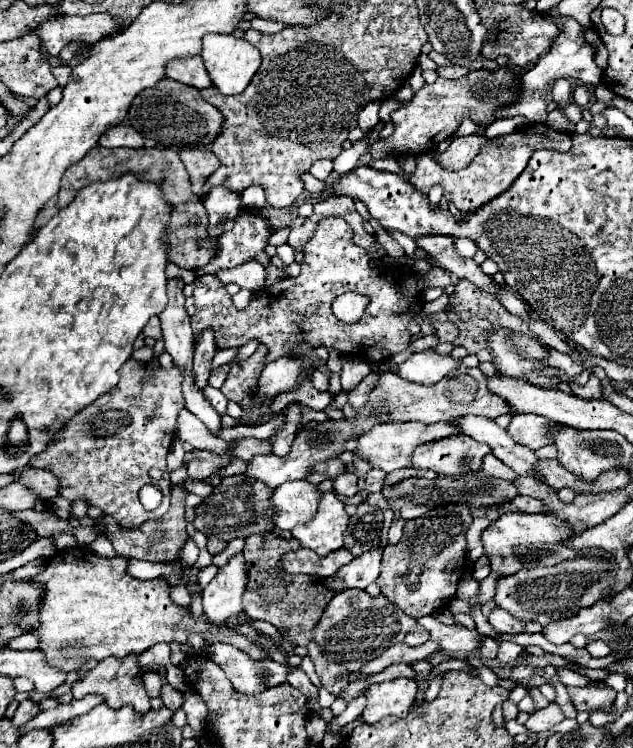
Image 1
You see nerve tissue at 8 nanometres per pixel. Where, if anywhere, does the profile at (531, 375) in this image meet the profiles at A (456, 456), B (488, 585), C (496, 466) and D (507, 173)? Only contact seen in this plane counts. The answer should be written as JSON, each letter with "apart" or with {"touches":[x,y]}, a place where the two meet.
{"A":"apart","B":"apart","C":"apart","D":"apart"}

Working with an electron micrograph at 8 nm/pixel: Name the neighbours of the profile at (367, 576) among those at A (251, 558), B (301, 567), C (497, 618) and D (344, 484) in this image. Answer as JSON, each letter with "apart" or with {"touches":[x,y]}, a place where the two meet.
{"A":{"touches":[339,582]},"B":{"touches":[343,565]},"C":"apart","D":"apart"}

